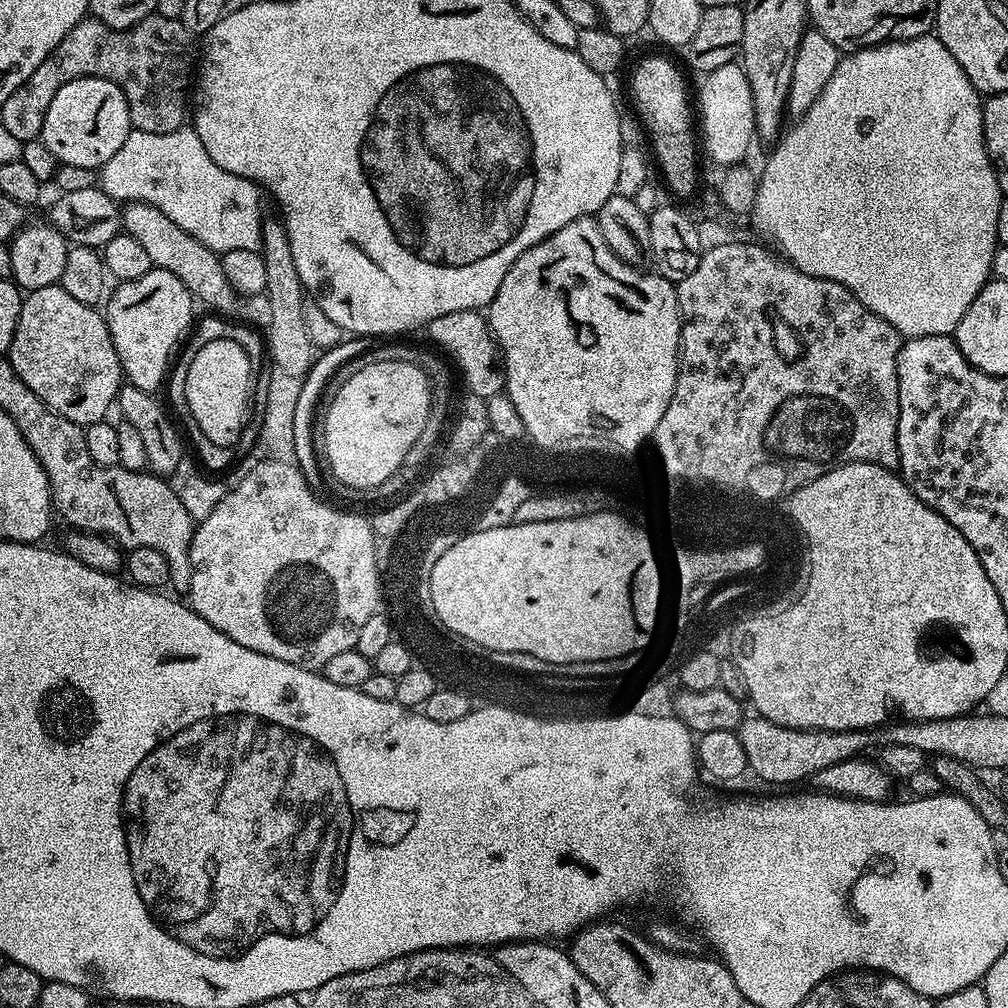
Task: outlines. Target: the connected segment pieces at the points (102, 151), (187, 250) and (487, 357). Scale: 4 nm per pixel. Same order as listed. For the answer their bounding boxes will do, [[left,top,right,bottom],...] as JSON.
[[39,76,133,170],[122,200,238,314],[426,310,504,401]]

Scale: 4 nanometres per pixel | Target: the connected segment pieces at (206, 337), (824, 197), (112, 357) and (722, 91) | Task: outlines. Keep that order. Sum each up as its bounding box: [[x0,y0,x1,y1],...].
[[166,314,266,474],[750,34,1002,337],[6,284,122,426],[700,61,756,168]]

